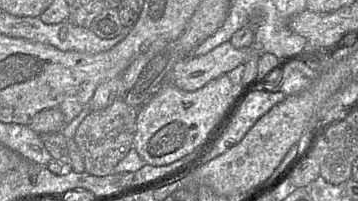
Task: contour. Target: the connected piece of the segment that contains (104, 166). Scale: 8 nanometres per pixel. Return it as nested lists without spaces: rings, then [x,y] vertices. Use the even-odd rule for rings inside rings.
[[[120,98],[103,110],[92,111],[82,121],[73,139],[83,155],[87,173],[95,176],[110,175],[127,156],[133,147],[140,108],[130,106]]]

